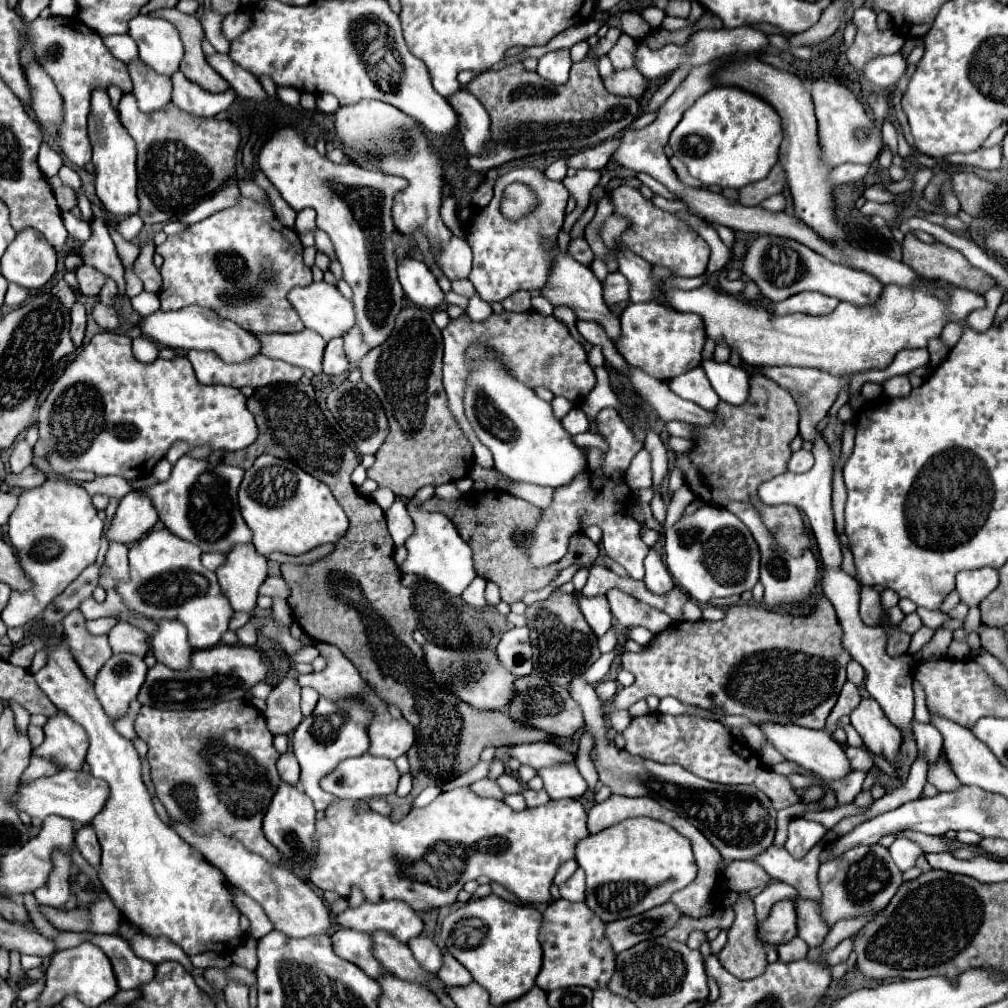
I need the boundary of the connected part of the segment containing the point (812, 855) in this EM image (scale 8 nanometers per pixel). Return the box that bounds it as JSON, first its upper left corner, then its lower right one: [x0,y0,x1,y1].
[753,837,827,899]

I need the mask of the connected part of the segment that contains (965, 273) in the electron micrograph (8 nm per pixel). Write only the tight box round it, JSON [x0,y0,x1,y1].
[901,233,999,295]

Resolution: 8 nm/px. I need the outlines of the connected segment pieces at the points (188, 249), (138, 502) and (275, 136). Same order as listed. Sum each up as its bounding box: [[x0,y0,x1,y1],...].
[[157,195,313,333],[105,491,157,543],[257,123,407,347]]

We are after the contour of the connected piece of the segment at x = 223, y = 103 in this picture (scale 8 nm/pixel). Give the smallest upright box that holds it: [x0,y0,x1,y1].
[171,71,235,117]

